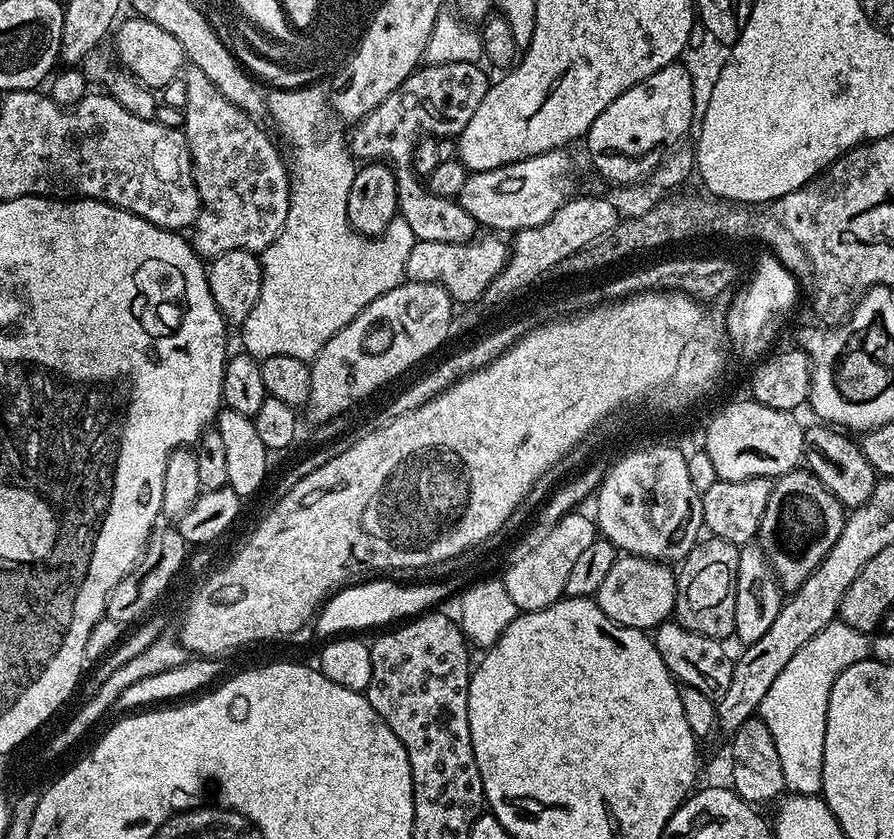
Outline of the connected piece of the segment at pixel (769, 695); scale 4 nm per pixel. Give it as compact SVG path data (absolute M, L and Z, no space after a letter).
M837 618L822 630L818 630L818 634L814 634L814 638L810 638L810 642L806 642L806 646L802 646L802 650L798 650L798 654L794 654L790 662L786 662L782 674L778 674L778 678L774 678L774 683L770 685L770 690L766 690L766 698L762 698L758 716L764 721L766 730L770 730L770 738L774 738L778 762L782 762L784 786L789 793L798 796L821 795L822 750L826 746L826 706L830 690L842 670L869 659L868 640L869 637L865 633L846 626Z

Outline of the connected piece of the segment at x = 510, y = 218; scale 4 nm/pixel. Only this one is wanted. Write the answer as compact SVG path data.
M564 150L538 154L494 170L473 172L462 186L458 202L481 229L496 234L515 234L522 228L542 226L569 199L572 186L572 160Z

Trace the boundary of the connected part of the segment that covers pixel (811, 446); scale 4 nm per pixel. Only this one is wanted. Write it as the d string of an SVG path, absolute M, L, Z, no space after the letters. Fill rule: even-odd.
M812 422L812 425L809 423L804 429L802 460L807 471L813 472L822 482L822 486L826 486L826 490L830 490L830 494L834 494L834 498L838 498L845 509L853 510L870 498L878 481L878 473L870 466L859 443L848 436L851 435L845 434L839 427L823 422Z

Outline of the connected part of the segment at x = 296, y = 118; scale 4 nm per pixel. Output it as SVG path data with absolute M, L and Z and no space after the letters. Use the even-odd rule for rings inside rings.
M276 88L266 96L268 116L280 131L279 139L292 147L290 179L288 182L288 213L278 238L262 253L262 290L254 310L242 325L243 351L260 360L278 354L310 362L320 353L322 346L351 322L374 298L394 290L405 283L406 258L416 245L410 222L402 218L391 220L380 236L361 236L348 221L348 195L350 182L358 167L355 157L344 141L344 133L328 103L325 89Z

